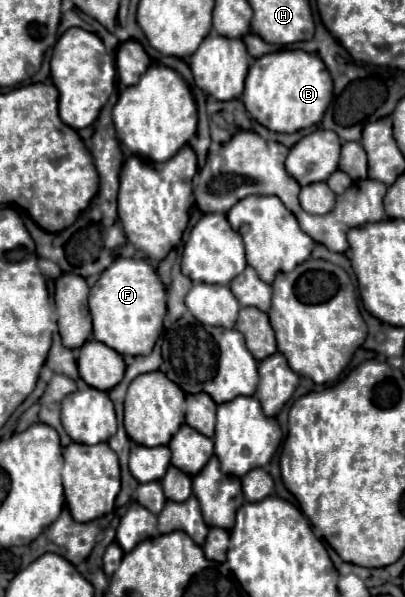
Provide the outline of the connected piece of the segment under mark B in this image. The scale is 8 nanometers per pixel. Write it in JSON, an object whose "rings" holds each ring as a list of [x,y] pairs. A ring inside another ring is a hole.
{"rings":[[[276,51],[254,61],[240,99],[252,119],[266,129],[274,133],[296,133],[322,121],[324,109],[332,101],[332,77],[316,53]]]}

